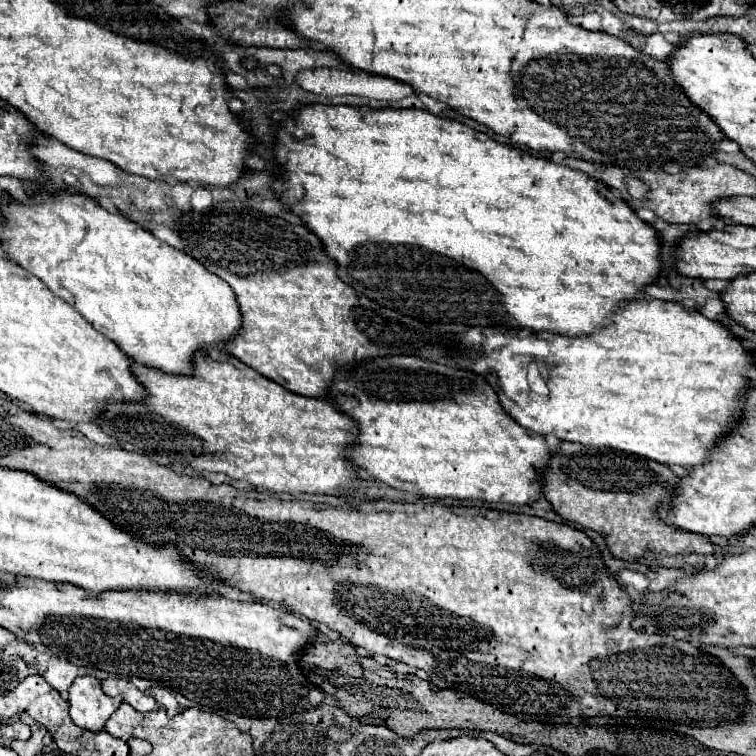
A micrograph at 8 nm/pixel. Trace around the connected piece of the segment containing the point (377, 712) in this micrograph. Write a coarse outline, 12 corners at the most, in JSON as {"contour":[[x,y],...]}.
{"contour":[[327,637],[301,667],[351,717],[403,739],[521,721],[471,695],[397,673]]}

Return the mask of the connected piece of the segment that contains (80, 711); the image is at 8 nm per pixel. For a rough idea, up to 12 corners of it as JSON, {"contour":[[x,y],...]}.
{"contour":[[95,677],[69,687],[71,719],[101,731],[123,697],[109,697]]}

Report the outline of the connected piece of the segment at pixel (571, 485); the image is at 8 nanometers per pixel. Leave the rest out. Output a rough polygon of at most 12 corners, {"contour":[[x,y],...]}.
{"contour":[[561,445],[543,477],[563,519],[613,555],[699,569],[717,547],[663,523],[679,477],[621,451]]}

